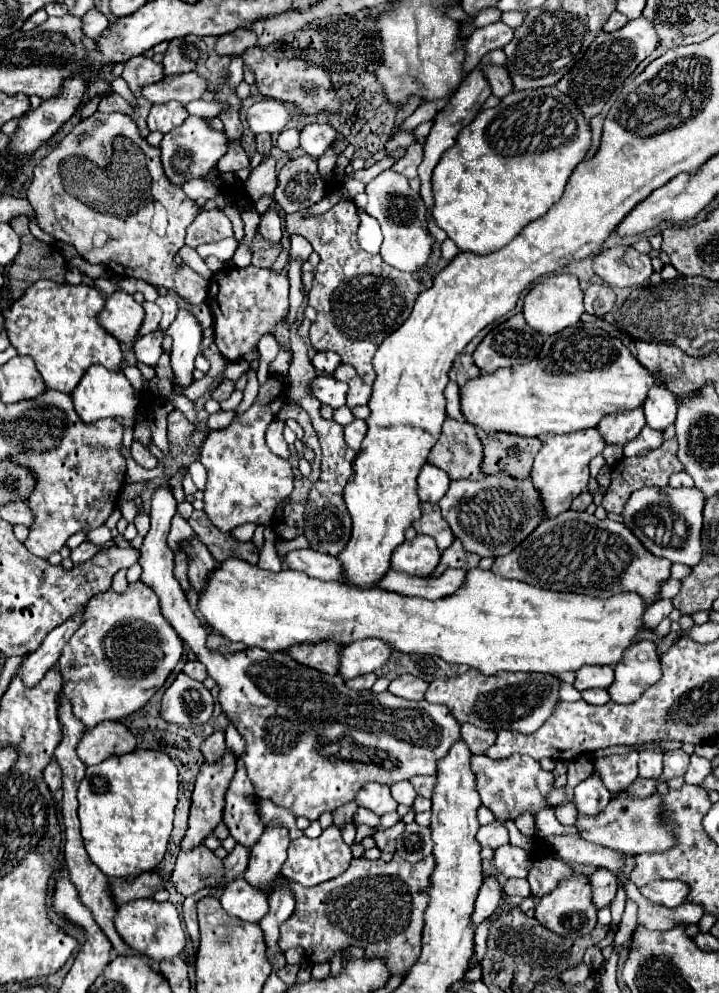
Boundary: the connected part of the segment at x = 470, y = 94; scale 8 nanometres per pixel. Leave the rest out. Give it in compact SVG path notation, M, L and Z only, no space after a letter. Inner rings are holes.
M493 50L493 52L485 54L483 60L479 62L479 66L463 80L463 84L459 86L459 90L453 94L453 98L449 100L449 104L443 108L443 112L439 112L439 114L435 116L435 120L433 120L433 128L431 128L431 132L429 132L429 136L427 136L425 144L423 144L423 146L425 146L425 158L423 158L421 166L419 166L419 178L421 178L421 192L419 192L419 194L421 194L421 198L423 198L425 206L427 206L427 220L431 220L431 212L433 212L433 204L435 204L433 192L431 192L431 174L433 174L433 168L435 168L437 162L441 160L443 152L445 152L447 148L451 148L451 146L457 142L457 136L459 136L459 132L463 130L463 126L471 124L471 122L477 118L477 114L481 112L481 106L483 106L485 100L491 96L489 80L485 78L483 68L485 68L487 64L493 64L493 62L499 62L499 66L505 66L505 64L507 64L505 52L503 52L503 50Z

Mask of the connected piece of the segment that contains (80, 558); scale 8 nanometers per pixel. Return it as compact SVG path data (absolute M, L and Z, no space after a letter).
M83 542L81 546L77 546L77 548L71 550L71 560L73 560L73 564L83 564L83 562L91 560L99 550L103 550L107 546L113 546L113 542L107 542L105 546L93 546L89 542Z

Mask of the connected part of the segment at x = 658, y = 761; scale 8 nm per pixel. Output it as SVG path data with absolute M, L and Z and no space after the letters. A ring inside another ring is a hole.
M639 752L639 776L641 778L657 778L661 770L663 770L661 752Z

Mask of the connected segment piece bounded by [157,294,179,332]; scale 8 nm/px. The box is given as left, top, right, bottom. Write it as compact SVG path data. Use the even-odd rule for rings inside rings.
M167 294L167 296L159 296L159 298L157 298L157 304L159 304L161 310L163 310L163 318L161 318L159 328L165 332L165 330L171 326L171 322L175 320L179 306L177 306L177 300L175 300L171 294Z

